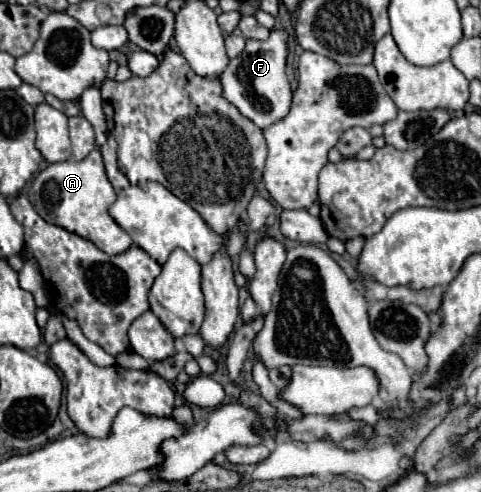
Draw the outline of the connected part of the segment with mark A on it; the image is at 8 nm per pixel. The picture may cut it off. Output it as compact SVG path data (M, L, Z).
M97 148L85 160L55 162L41 170L31 182L29 200L43 220L91 240L105 254L121 254L133 244L131 236L107 212L115 202L115 190L105 176L103 158Z

